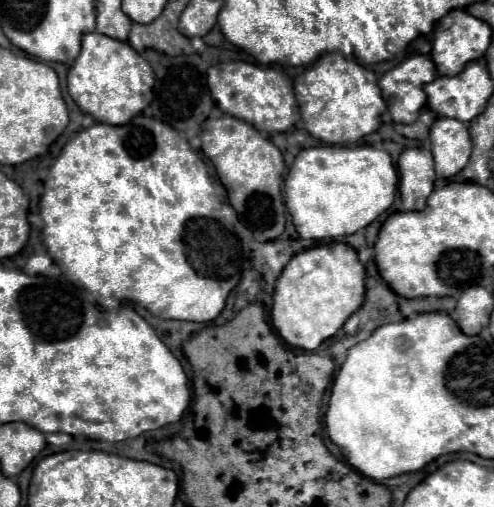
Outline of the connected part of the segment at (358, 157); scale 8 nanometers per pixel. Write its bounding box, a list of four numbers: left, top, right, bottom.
[285,146,397,238]

